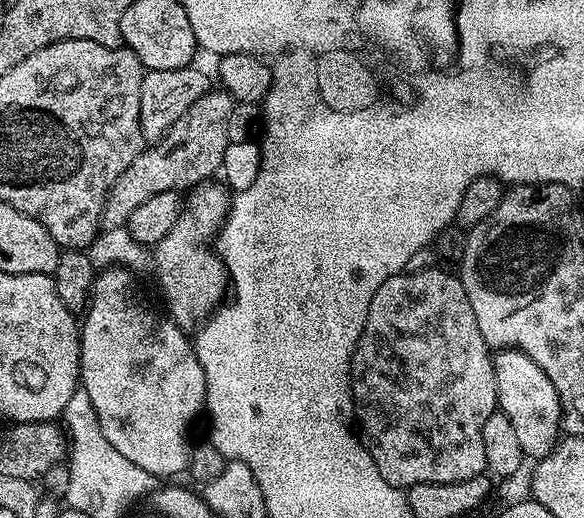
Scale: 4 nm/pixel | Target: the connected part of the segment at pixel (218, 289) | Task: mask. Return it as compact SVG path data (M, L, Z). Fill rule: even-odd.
M203 182L189 193L176 226L172 226L172 230L168 230L165 238L153 249L158 284L166 299L165 311L183 330L201 325L223 303L222 295L227 295L228 292L226 267L222 265L217 251L211 247L226 219L228 192L221 183L214 183Z

